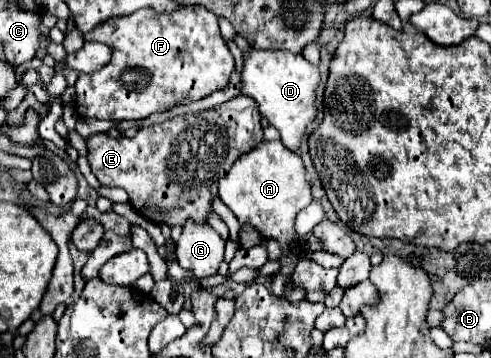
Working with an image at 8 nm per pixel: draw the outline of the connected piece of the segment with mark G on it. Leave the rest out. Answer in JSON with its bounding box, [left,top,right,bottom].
[175,219,225,279]

